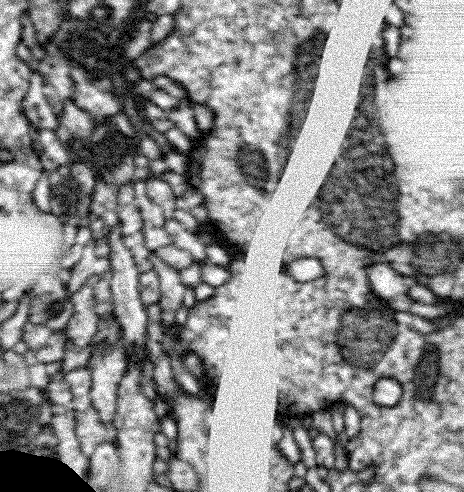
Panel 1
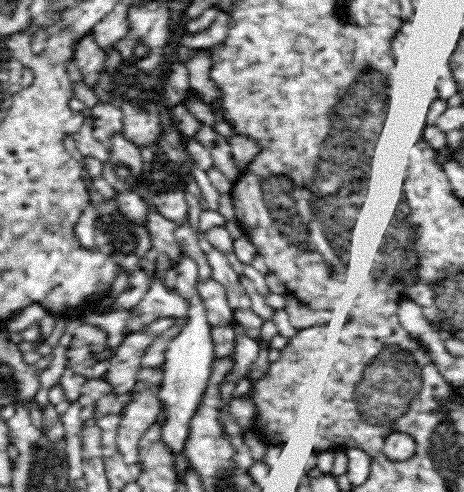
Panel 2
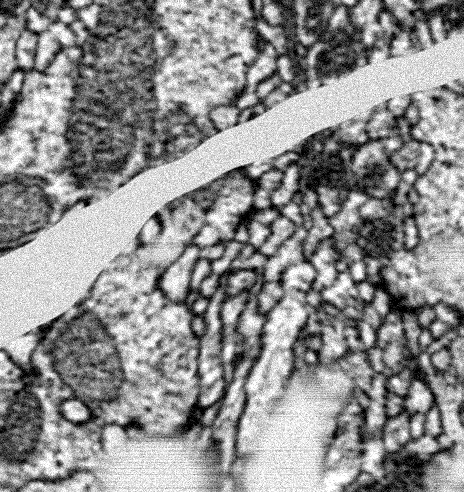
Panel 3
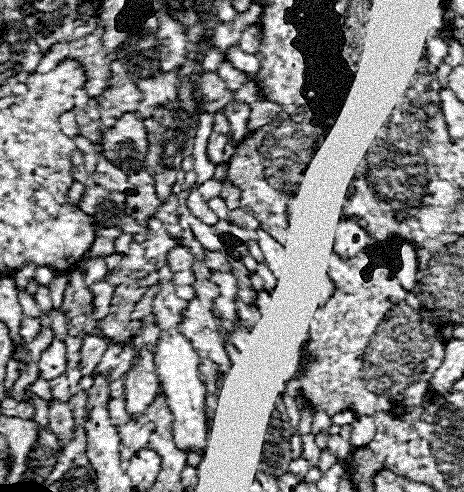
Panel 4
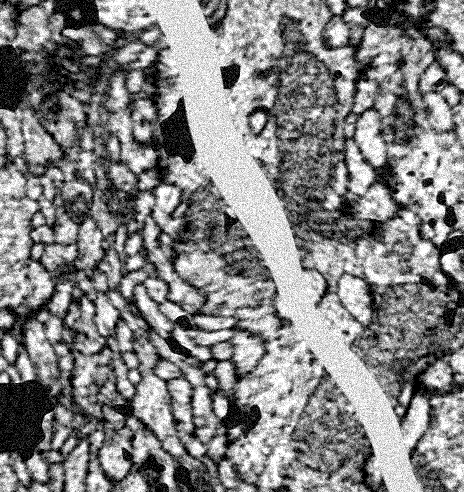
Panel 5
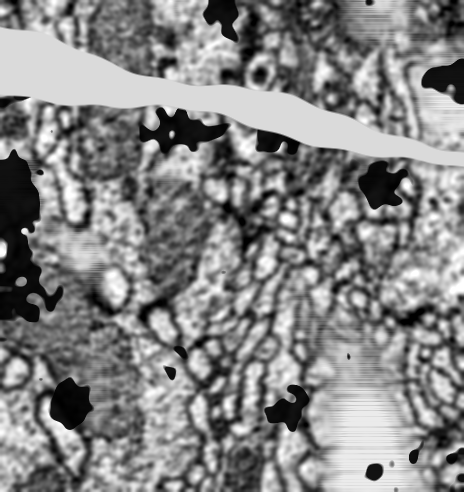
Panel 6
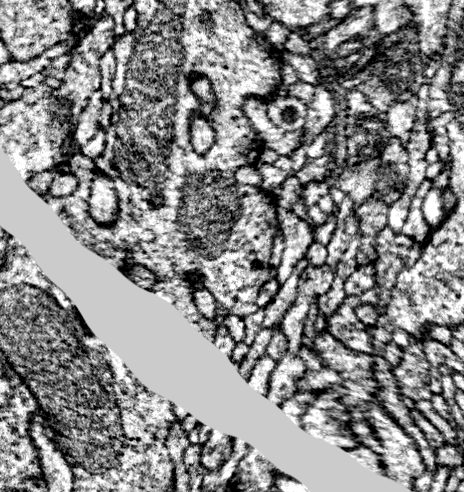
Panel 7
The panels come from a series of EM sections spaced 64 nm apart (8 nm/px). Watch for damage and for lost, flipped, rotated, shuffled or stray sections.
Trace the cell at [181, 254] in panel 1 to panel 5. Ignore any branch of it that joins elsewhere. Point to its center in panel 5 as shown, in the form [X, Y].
[166, 370]

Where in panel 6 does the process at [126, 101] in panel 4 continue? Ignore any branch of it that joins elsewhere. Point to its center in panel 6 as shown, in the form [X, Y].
[365, 81]

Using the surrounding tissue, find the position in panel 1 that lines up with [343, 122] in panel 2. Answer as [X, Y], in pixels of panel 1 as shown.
[302, 73]

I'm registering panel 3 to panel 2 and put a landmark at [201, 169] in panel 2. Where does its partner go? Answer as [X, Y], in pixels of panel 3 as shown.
[287, 172]

